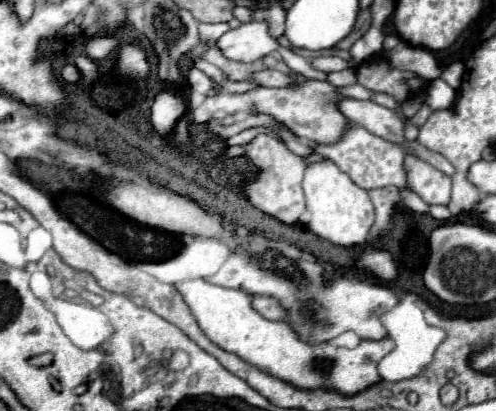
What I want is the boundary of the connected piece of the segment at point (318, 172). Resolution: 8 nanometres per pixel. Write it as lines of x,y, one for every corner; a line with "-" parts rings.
327,159
323,163
311,163
305,169
303,191
307,201
305,225
315,235
339,247
361,247
367,243
369,231
375,223
375,213
373,213
373,203
369,199
369,193
359,185
355,185
347,177
347,173
339,171
333,161

